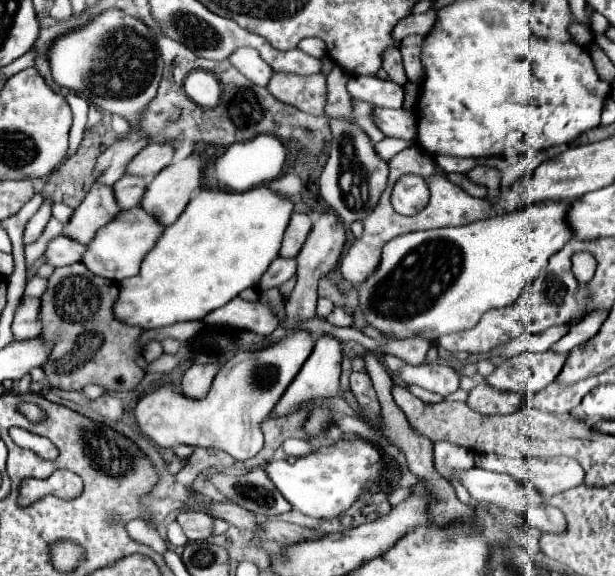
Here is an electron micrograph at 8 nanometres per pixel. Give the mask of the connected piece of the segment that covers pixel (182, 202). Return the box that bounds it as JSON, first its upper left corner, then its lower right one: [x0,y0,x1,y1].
[140,147,214,227]

